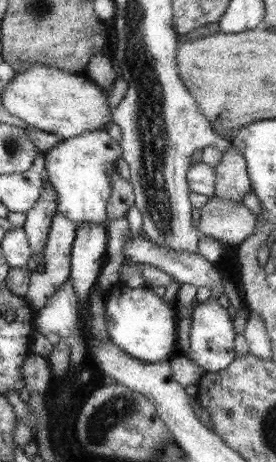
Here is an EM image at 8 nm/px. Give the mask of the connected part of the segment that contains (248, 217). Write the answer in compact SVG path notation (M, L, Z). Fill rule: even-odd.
M210 197L200 208L200 232L222 244L238 246L256 230L256 216L241 201Z

